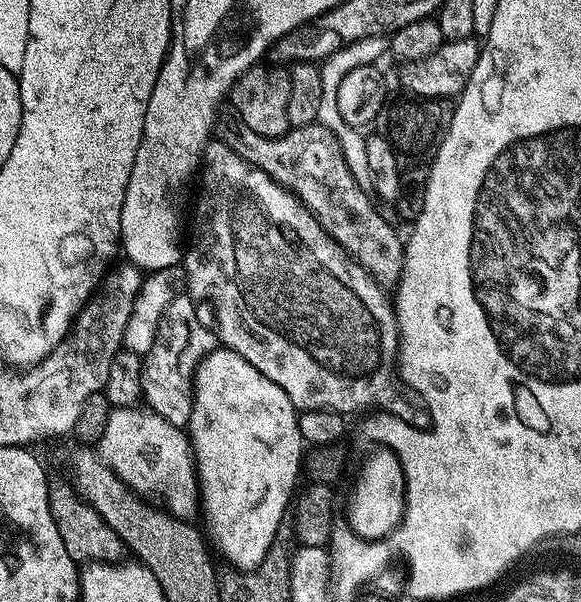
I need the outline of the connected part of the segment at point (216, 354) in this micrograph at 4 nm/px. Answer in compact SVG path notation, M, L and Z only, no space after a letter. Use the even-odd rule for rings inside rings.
M223 346L216 347L196 368L194 383L196 394L186 435L196 462L202 516L208 519L211 543L220 547L233 569L256 568L277 543L284 511L287 508L289 511L297 491L296 479L302 476L306 443L299 432L298 409L286 398L282 386L274 386L274 382L270 382L266 374L254 370L246 358Z

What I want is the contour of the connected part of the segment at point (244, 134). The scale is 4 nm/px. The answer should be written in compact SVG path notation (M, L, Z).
M221 114L216 117L214 136L219 143L230 146L230 150L234 150L238 158L250 162L258 170L265 172L274 182L278 182L287 192L292 193L312 212L316 221L326 230L326 234L330 234L330 238L334 238L334 242L338 242L342 250L346 250L352 259L359 262L374 278L376 284L385 290L396 288L404 265L405 241L392 229L391 222L376 209L377 201L371 195L364 196L365 189L354 178L354 174L350 174L350 166L346 166L346 158L342 158L342 146L338 138L334 138L334 134L326 130L326 126L317 122L297 128L289 127L282 136L263 136L243 127L235 115Z

